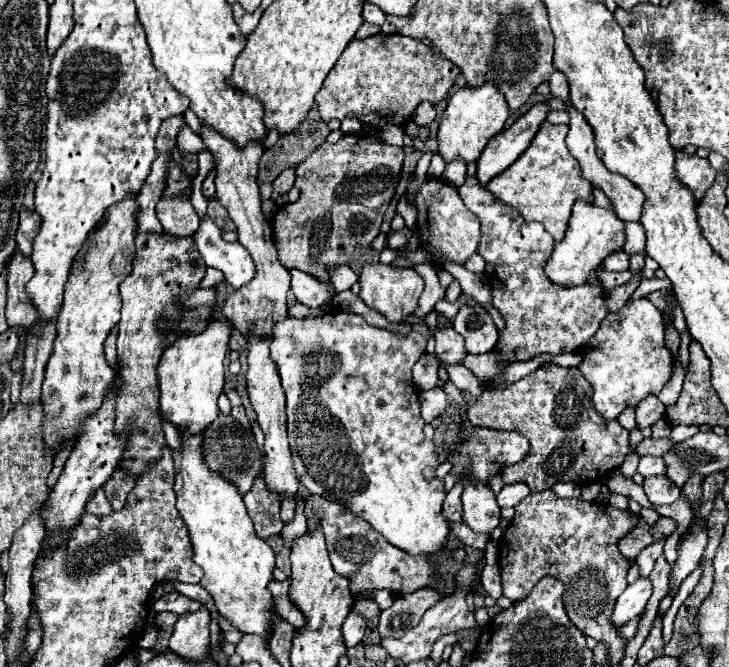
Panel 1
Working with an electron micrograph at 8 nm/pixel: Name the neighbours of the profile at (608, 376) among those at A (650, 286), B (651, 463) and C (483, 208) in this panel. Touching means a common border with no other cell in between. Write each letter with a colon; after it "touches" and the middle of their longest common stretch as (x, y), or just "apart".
A: touches (637, 299)
B: apart
C: touches (595, 333)

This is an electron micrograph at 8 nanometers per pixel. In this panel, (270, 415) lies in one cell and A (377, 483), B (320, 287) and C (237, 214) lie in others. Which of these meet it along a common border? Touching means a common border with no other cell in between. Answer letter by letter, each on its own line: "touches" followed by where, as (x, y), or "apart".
A: touches (285, 410)
B: apart
C: touches (258, 336)

